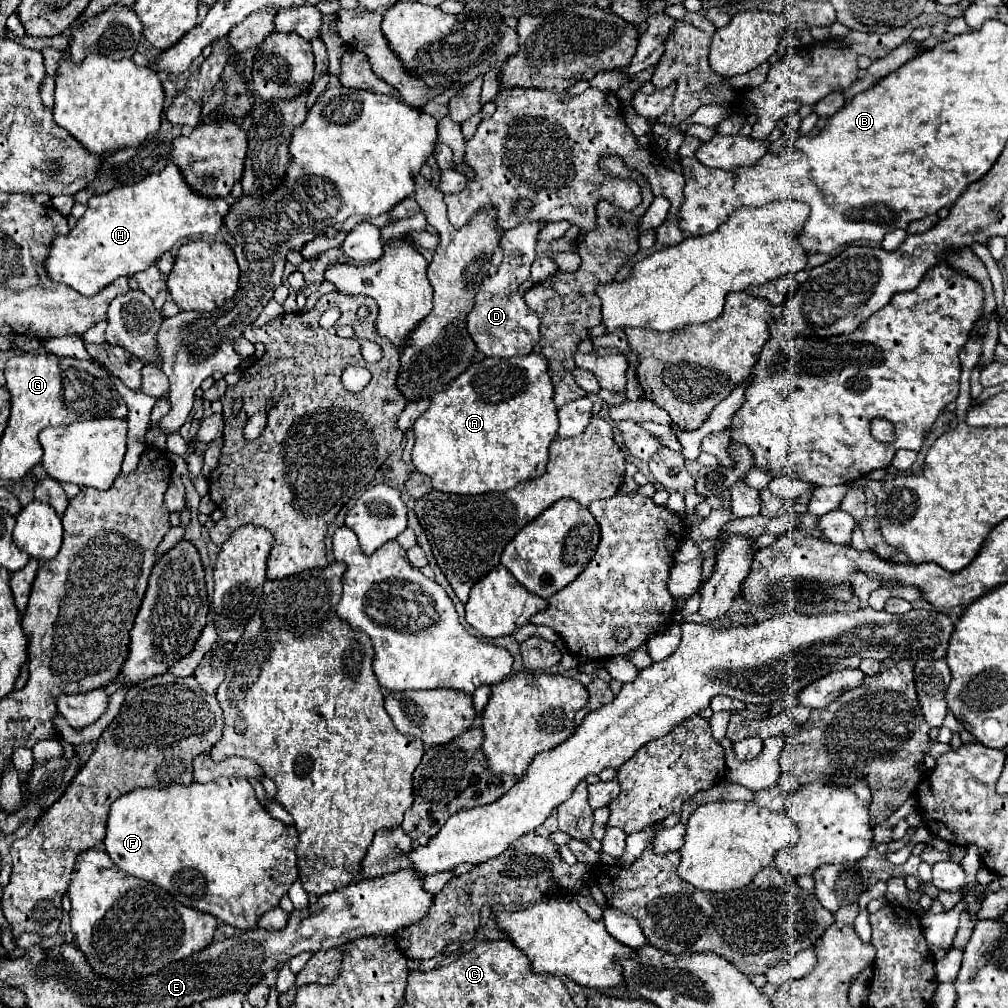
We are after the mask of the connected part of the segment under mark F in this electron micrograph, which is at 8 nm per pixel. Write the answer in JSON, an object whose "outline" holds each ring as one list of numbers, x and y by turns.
{"outline":[[218,778,218,780,212,780,212,782,206,782,206,784,198,784,198,782,192,782,190,786,166,786,166,788,136,788,136,790,130,790,126,792,124,796,120,796,112,806,110,806,110,814,108,814,108,832,106,832,106,838,104,838,104,848,108,852,108,856,122,868,126,870,128,874,132,876,138,876,146,882,152,882,152,884,158,884,162,886,164,890,168,890,180,904,188,906,188,908,194,908,194,910,200,910,200,912,206,912,206,914,212,914,216,920,224,922,224,924,230,924,234,928,240,928,240,930,252,930,256,928,256,922,258,918,276,908,278,906,278,900,282,898,282,894,290,888,290,884,298,878,298,870,296,870,296,844,298,844,298,834,296,834,296,828,294,826,286,826,282,824,280,820,272,818,262,806,260,802,256,800,256,794,254,794,254,788,248,780,242,780,242,778]]}

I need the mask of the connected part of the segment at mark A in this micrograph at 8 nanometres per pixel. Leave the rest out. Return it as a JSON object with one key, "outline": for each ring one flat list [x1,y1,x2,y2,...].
{"outline":[[532,352,512,358,478,358,446,390,436,392,430,408,414,422,414,468,430,476,436,490,448,494,506,492,522,480,542,476,548,464,548,446,558,430,552,396,554,384,548,376,548,362,542,354]]}

